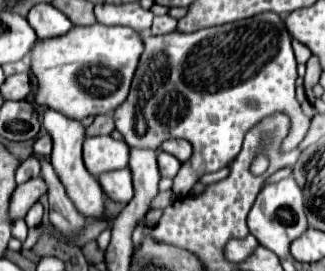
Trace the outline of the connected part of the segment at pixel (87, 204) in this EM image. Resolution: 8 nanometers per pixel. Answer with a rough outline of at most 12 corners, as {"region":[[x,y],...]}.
{"region":[[55,110],[43,126],[51,164],[85,218],[105,214],[103,190],[81,158],[85,128]]}

